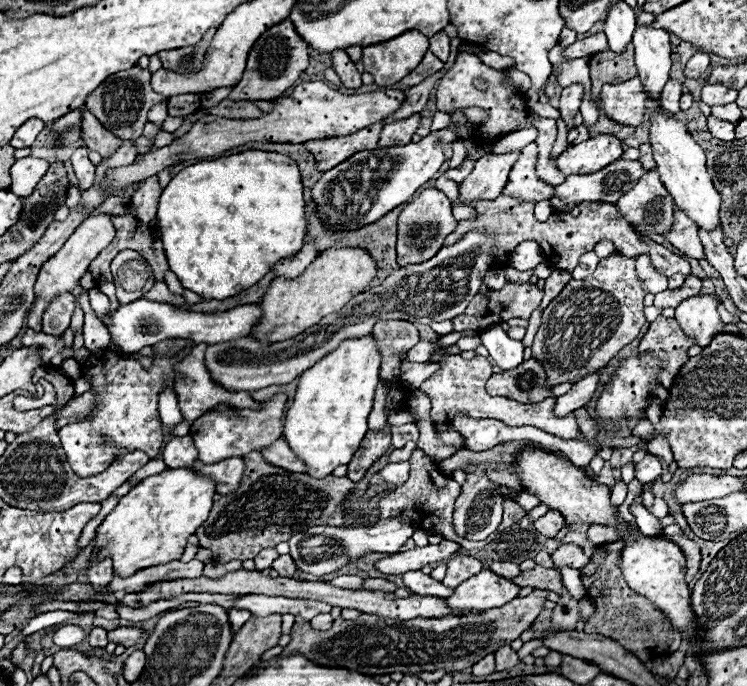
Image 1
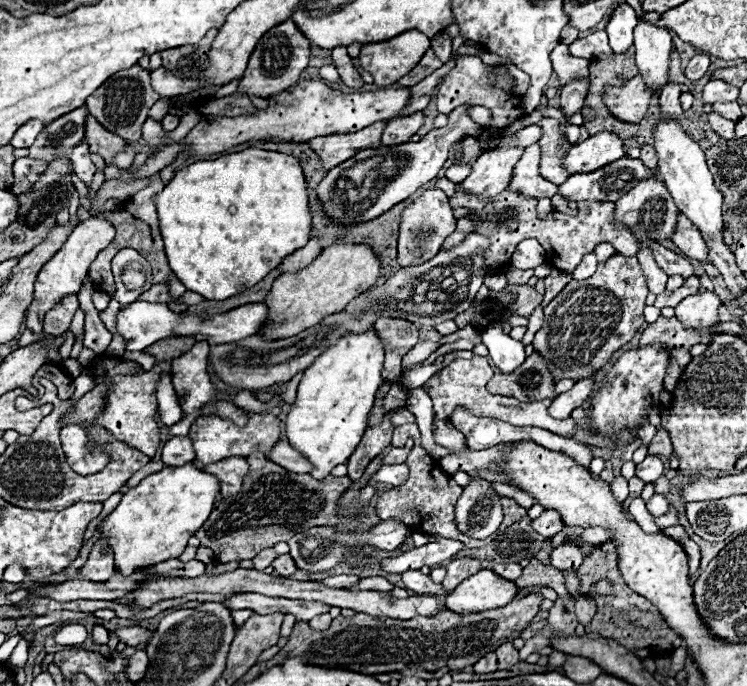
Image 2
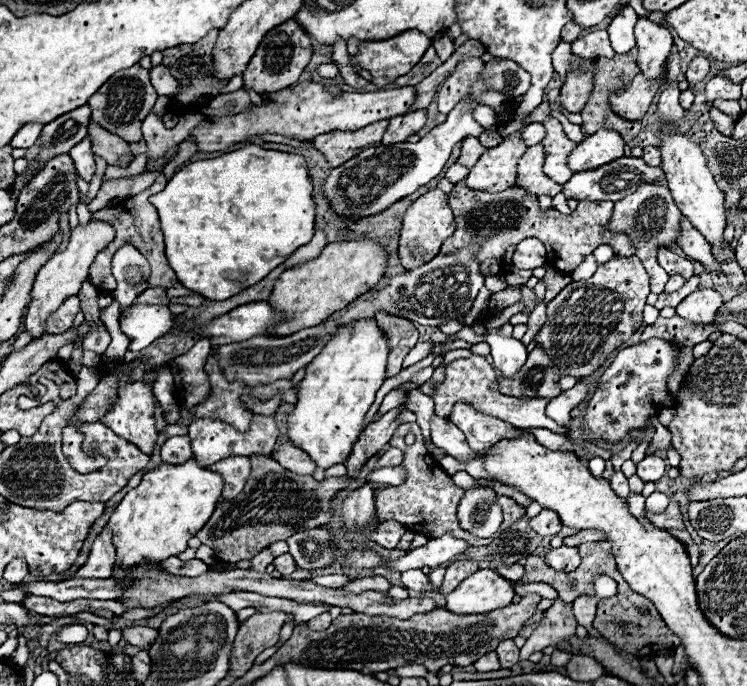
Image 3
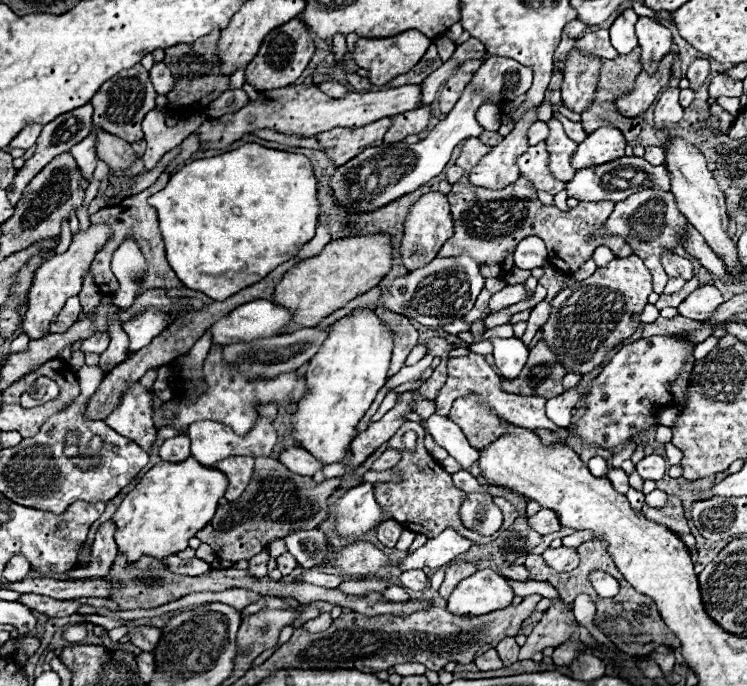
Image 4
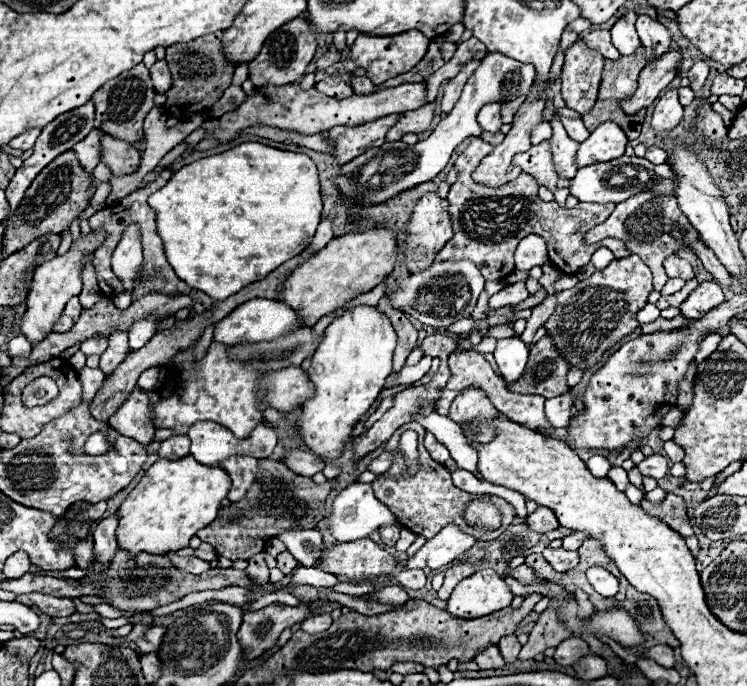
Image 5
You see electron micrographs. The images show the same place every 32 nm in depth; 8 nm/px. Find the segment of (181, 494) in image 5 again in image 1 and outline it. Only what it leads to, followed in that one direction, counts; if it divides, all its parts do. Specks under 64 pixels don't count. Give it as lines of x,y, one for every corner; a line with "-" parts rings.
190,466
166,468
160,474
148,476
122,496
118,506
104,518
96,530
94,548
98,548
102,558
112,558
114,572
124,578
138,570
158,566
158,562
180,558
186,540
208,518
214,494
216,482

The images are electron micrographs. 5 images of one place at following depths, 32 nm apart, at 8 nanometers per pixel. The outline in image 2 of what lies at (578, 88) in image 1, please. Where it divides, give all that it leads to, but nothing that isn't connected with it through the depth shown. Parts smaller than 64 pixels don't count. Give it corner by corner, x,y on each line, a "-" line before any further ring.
582,78
582,80
570,80
566,86
562,86
560,92
560,108
564,112
564,116
568,118
570,114
576,114
582,110
584,100
588,96
590,90
590,78

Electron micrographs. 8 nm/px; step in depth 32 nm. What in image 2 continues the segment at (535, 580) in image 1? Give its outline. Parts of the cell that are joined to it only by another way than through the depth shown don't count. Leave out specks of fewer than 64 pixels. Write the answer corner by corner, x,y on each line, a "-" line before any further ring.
530,558
530,564
524,568
524,574
520,580
514,582
516,586
548,586
558,592
560,598
572,598
572,594
566,588
564,574
560,570
554,570
552,566
544,566
538,558

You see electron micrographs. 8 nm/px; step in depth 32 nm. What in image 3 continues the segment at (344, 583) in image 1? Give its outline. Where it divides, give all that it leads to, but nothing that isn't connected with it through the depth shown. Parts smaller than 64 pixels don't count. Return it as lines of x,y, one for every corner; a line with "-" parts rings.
310,572
310,578
312,582
318,582
320,586
330,586
330,588
342,588
346,582
354,580
350,576
338,576
338,574
328,574
328,576
322,576
322,574
316,574
316,572

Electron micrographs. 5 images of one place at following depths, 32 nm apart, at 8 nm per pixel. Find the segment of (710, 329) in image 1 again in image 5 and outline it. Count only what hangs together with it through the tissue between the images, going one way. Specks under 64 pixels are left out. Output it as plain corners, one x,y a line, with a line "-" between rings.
706,280
698,284
698,288
684,300
680,310
682,310
682,316
686,318
702,318
706,310
712,310
722,302
724,302
722,288
714,280

